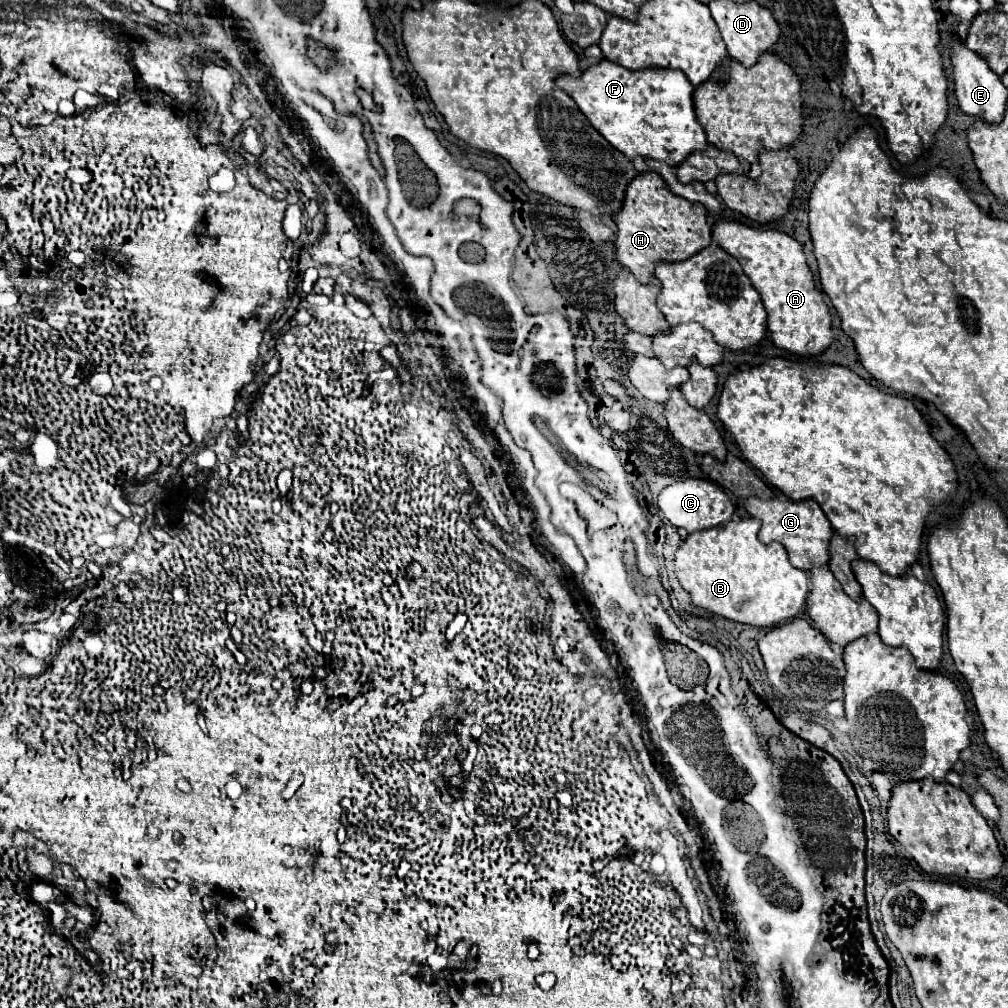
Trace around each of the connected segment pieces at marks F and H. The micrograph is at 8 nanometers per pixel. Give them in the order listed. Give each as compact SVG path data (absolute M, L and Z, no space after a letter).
M602 60L580 78L556 78L556 86L572 96L590 124L630 160L650 158L678 166L692 152L708 148L706 132L694 114L694 86L682 72L664 68L630 72L610 60Z
M646 172L632 180L626 190L626 202L614 216L614 224L618 228L614 242L618 262L642 284L652 280L654 266L658 262L682 262L710 244L706 208L672 194L662 176L656 172Z

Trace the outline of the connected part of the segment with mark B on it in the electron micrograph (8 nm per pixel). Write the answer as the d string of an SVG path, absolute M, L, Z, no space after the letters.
M746 518L738 522L730 520L728 524L722 524L718 528L694 532L684 540L684 544L676 552L674 564L676 564L676 576L682 588L692 596L694 606L756 628L776 626L794 620L800 614L810 590L808 574L790 564L788 552L782 544L778 542L772 542L770 546L762 544L758 540L758 530L760 530L760 522L756 518Z

